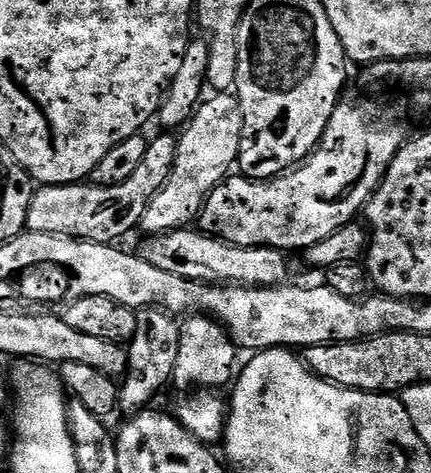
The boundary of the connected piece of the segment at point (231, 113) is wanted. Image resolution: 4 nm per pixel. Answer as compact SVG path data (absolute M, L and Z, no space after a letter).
M231 92L216 93L210 97L197 108L196 114L179 134L170 179L160 188L158 195L150 199L144 218L140 220L139 228L145 229L145 234L168 233L171 229L191 226L199 218L210 191L222 184L240 160L244 122L240 101Z

